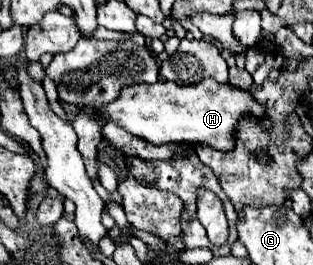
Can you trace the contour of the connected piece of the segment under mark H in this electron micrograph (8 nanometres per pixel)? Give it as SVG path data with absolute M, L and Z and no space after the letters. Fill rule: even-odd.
M203 79L193 85L177 85L173 81L157 81L153 85L133 83L119 91L119 97L107 105L95 109L97 121L111 121L121 129L137 135L153 145L167 143L203 143L219 151L231 151L235 145L235 127L243 113L251 113L263 121L263 127L271 129L271 121L263 117L261 107L247 91L219 85L215 79Z

